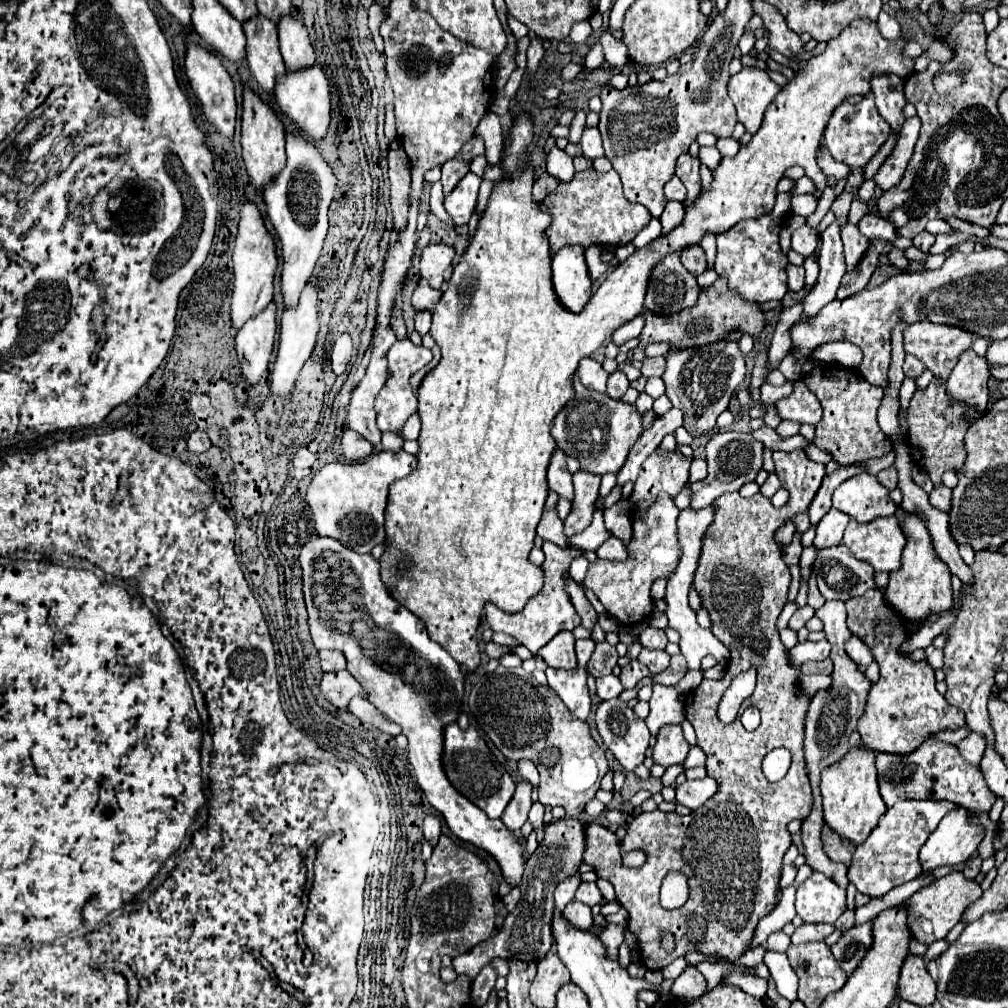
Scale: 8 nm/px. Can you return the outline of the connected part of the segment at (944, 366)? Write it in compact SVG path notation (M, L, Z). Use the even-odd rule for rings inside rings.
M918 321L904 329L904 351L918 357L926 365L926 369L930 369L936 377L946 381L950 371L954 369L960 353L964 349L972 347L974 339L976 339L976 335L972 335L972 331L962 331L962 327L940 325L940 323L932 323L932 321Z

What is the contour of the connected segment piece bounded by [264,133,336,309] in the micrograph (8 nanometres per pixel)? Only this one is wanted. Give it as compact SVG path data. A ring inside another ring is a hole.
M286 133L286 155L288 163L282 173L264 189L264 201L268 219L272 221L276 235L282 245L282 297L284 307L296 307L296 299L300 299L300 291L306 287L314 265L320 257L324 237L328 231L328 205L334 197L336 177L332 169L322 159L320 151L302 137Z

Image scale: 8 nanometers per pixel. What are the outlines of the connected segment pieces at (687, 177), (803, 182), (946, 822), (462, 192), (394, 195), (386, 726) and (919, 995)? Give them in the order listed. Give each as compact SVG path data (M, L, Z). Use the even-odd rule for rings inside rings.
M690 153L680 155L680 159L676 161L676 177L680 177L680 181L684 183L684 187L688 191L684 205L692 203L692 199L696 199L696 195L700 195L700 191L702 191L698 167L700 167L700 161L694 159Z
M802 177L802 179L798 179L796 183L794 183L794 189L792 191L788 191L788 195L790 195L790 199L792 199L792 195L794 193L812 193L812 195L816 195L816 197L820 197L820 193L816 191L816 187L814 187L814 183L808 179L808 177Z
M964 809L948 813L920 849L922 871L934 871L936 867L944 865L954 867L968 861L982 837L984 829L970 825Z
M474 173L464 175L464 179L452 189L452 193L444 199L444 207L448 217L452 219L454 225L466 225L468 219L474 213L476 207L476 197L478 197L478 187L480 187L480 177Z
M398 141L390 143L388 151L388 179L390 179L390 203L394 213L394 231L404 231L404 219L408 219L408 199L410 199L410 183L408 175L408 157L404 155Z
M354 697L348 705L348 711L354 713L358 719L362 721L368 721L370 725L374 725L376 729L384 731L384 733L390 733L390 735L398 735L400 733L400 727L396 723L392 723L386 715L382 715L368 699L364 697Z
M908 955L904 959L898 983L898 995L918 1007L932 1005L936 999L936 983L930 979L926 961L920 955Z

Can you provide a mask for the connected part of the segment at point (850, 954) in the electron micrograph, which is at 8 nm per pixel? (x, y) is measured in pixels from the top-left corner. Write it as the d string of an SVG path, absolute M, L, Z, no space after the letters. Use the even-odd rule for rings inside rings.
M872 921L844 931L844 937L830 949L832 949L832 955L838 959L840 967L848 975L852 975L870 947L872 947Z

